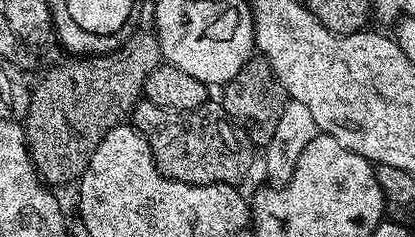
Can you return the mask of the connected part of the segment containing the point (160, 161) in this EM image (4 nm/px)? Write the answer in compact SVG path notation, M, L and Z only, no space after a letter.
M142 99L134 107L132 124L135 129L140 131L140 135L144 135L158 170L173 181L189 185L232 185L238 187L241 186L241 181L249 175L250 168L254 165L255 146L245 130L230 119L221 104L207 103L188 111L176 111L175 109L156 107L156 103Z

